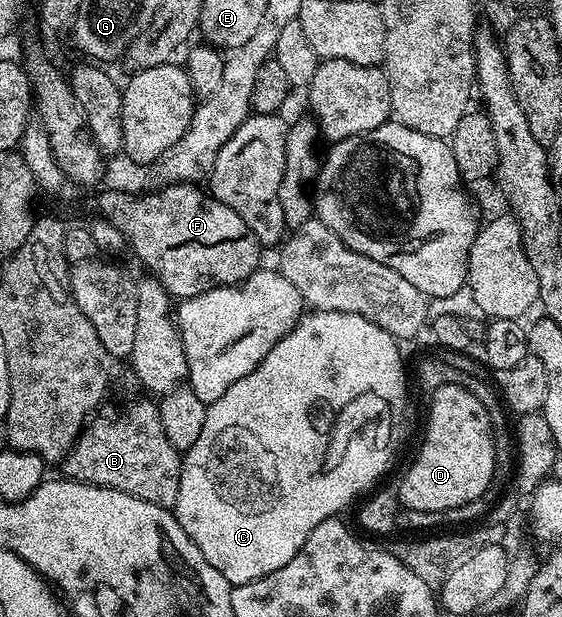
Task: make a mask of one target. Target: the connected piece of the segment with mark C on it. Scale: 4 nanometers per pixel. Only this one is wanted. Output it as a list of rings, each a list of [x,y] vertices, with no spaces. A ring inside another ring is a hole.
[[[312,309],[300,317],[285,337],[273,344],[265,360],[261,360],[261,364],[257,364],[249,376],[241,376],[241,380],[230,386],[225,396],[207,406],[205,424],[201,424],[201,436],[197,436],[192,446],[186,447],[181,458],[183,467],[173,513],[193,544],[201,548],[201,556],[205,556],[207,563],[217,568],[217,572],[221,572],[221,576],[225,576],[232,586],[249,584],[269,572],[277,572],[277,568],[285,568],[285,564],[297,556],[301,544],[305,544],[309,532],[313,532],[317,524],[342,515],[342,510],[354,498],[362,499],[365,494],[363,490],[370,491],[379,482],[378,478],[390,468],[391,457],[396,453],[391,434],[395,434],[395,422],[399,422],[399,406],[409,406],[407,374],[403,371],[403,354],[399,346],[400,343],[392,334],[385,332],[385,328],[377,328],[373,320],[365,320],[365,316],[357,316],[353,312]]]

